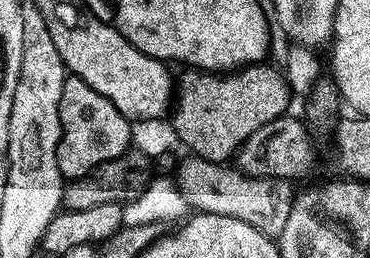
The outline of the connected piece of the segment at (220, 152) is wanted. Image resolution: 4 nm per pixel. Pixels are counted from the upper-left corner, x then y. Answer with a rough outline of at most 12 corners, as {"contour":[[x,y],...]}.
{"contour":[[269,65],[200,73],[171,112],[193,156],[228,163],[285,114]]}

